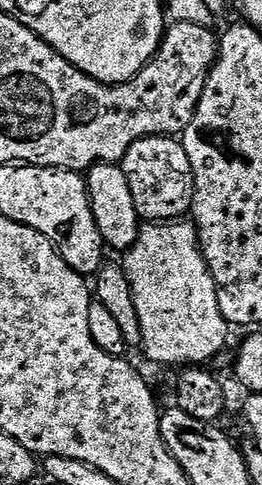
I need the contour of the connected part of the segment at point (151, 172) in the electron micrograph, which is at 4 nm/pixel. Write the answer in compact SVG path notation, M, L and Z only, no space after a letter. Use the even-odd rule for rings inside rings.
M143 137L133 143L129 151L125 151L121 164L125 179L129 179L133 207L137 207L144 222L175 223L191 213L191 202L195 199L195 180L182 140L175 137Z

